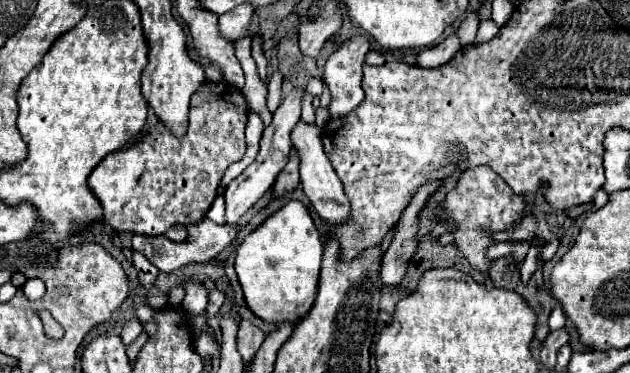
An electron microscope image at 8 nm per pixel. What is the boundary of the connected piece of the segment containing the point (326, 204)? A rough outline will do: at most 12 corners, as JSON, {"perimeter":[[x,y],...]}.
{"perimeter":[[298,120],[290,138],[300,156],[304,194],[330,224],[350,204],[320,128]]}

